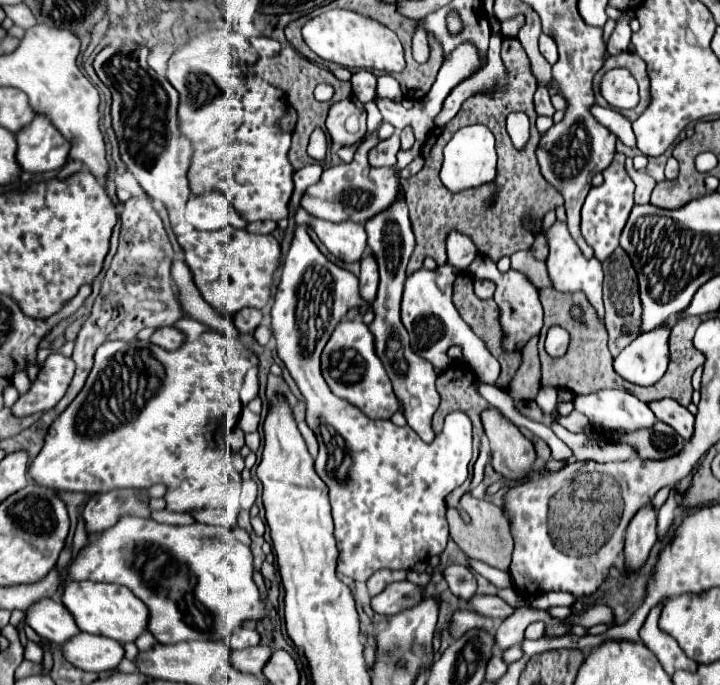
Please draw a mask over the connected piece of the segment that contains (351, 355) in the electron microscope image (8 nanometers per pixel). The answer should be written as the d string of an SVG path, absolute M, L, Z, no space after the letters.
M341 321L321 355L321 369L329 389L357 405L369 419L391 419L397 413L397 397L381 359L375 355L375 339L363 321Z

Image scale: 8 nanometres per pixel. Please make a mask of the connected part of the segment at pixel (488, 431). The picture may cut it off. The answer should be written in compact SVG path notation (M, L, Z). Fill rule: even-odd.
M487 409L481 415L485 435L491 445L491 467L509 477L521 479L531 469L535 469L535 449L533 443L497 409Z

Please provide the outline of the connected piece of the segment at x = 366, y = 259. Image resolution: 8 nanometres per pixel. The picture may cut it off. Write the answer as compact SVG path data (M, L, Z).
M371 249L361 259L361 297L365 301L373 301L379 285L379 273L377 273L377 259L371 255Z

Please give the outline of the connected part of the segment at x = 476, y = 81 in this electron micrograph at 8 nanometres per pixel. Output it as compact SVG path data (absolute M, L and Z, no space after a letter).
M489 61L487 67L483 67L481 71L477 71L475 75L471 75L463 83L455 85L455 89L451 89L451 93L443 101L439 115L435 117L435 125L445 127L457 115L461 103L467 97L471 97L479 91L491 91L493 87L497 87L497 85L501 87L503 83L505 83L505 67L491 67L491 61Z

